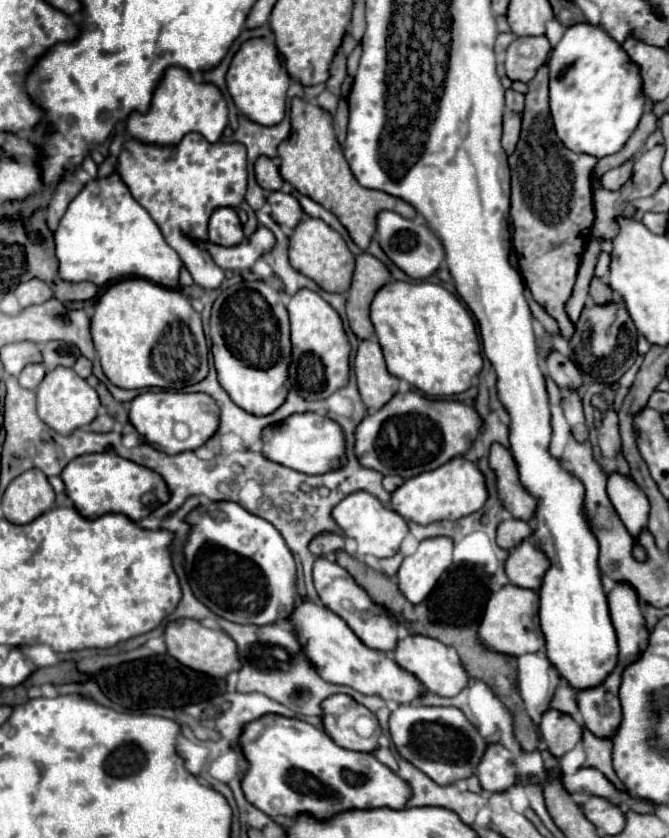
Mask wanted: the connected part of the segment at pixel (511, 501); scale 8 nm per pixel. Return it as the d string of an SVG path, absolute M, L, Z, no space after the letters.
M494 442L490 446L490 458L488 458L490 468L496 474L496 490L502 506L520 520L530 520L534 516L536 508L536 498L532 498L524 488L520 486L516 464L512 460L512 454L508 448L502 444Z

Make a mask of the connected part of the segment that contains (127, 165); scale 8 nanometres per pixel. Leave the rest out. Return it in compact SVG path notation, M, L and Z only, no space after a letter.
M188 134L174 148L158 148L140 144L138 140L126 142L124 156L118 158L116 170L128 184L132 196L150 212L160 226L166 242L180 254L184 266L194 278L194 284L204 290L218 290L224 282L224 270L218 268L208 252L192 244L194 238L208 240L206 226L214 208L236 208L246 192L246 160L240 144L208 144L200 134Z

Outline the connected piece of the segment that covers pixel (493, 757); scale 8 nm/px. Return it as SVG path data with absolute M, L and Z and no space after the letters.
M488 744L476 768L480 786L488 792L502 792L516 784L512 754L502 744Z

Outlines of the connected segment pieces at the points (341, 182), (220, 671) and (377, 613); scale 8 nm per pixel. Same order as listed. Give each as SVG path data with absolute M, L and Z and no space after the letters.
M302 98L292 100L292 110L290 110L290 120L292 120L292 132L284 144L278 148L280 156L280 176L290 182L300 194L310 196L314 202L330 210L342 226L348 230L350 238L354 240L356 246L362 250L368 248L370 238L376 230L376 214L380 210L392 210L398 212L398 202L400 202L400 216L404 218L414 218L416 210L404 202L398 200L386 192L380 190L368 190L358 184L354 178L344 152L334 136L332 128L332 116L318 108L316 104L304 102Z
M182 618L182 620L168 622L164 628L164 640L166 640L168 654L192 670L198 670L216 678L224 678L228 672L240 668L240 662L236 660L236 642L226 632L204 628L196 620Z
M326 556L316 560L316 564L314 564L314 586L316 586L316 592L322 600L322 604L326 608L330 608L332 612L336 612L368 648L392 650L396 646L398 622L386 612L386 608L376 606L370 600L370 596L352 580L352 576L342 566L338 566L334 560L330 560Z

